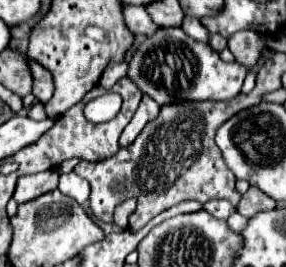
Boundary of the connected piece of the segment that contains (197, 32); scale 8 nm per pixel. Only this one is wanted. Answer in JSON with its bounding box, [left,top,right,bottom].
[181,16,209,44]

